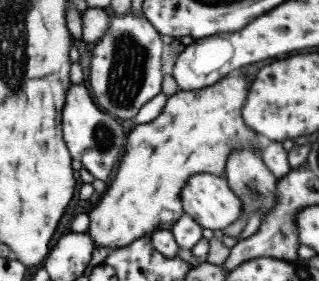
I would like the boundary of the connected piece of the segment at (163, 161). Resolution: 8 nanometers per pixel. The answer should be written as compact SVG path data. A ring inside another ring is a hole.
M242 73L227 75L217 83L199 90L183 91L169 96L163 111L151 123L136 124L126 137L124 159L117 167L115 179L106 187L100 203L89 212L89 237L97 249L121 249L141 237L151 236L158 230L171 230L183 216L181 190L196 173L224 176L230 153L240 147L261 149L259 134L245 122L242 109L248 98L249 81Z

